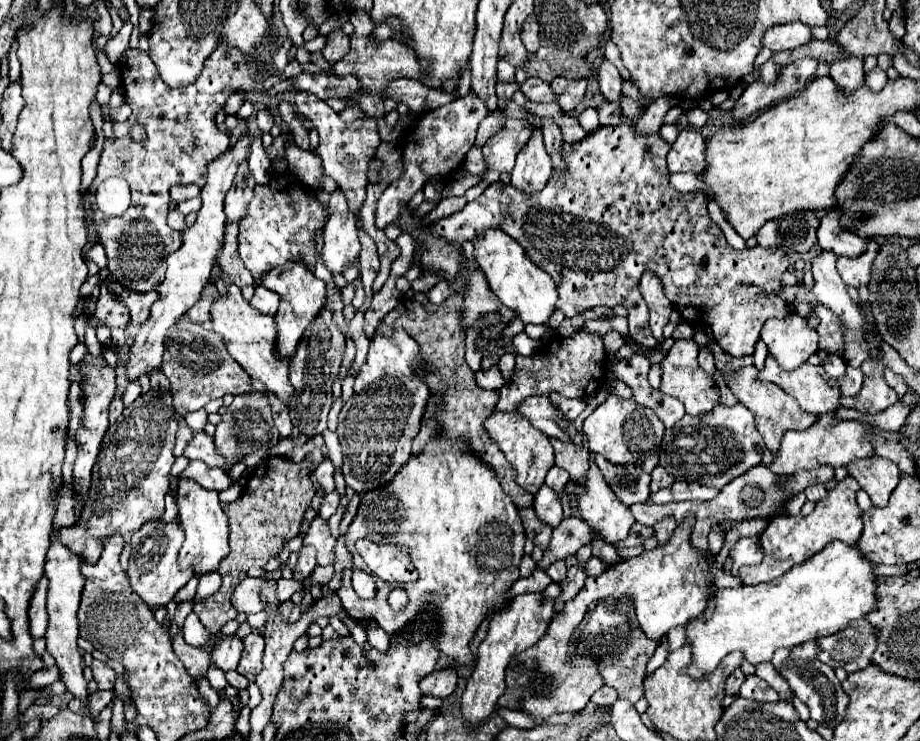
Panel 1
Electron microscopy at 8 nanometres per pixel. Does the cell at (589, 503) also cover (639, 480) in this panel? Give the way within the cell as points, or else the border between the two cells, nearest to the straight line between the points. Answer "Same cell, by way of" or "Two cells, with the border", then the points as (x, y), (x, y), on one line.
Two cells, with the border (590, 460), (593, 460), (600, 469), (611, 491), (625, 505), (630, 506)

